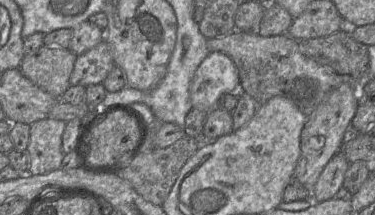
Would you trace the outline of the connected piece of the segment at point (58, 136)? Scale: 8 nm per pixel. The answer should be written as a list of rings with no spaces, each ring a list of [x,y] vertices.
[[[52,118],[30,124],[30,140],[26,149],[30,174],[40,175],[61,168],[64,157],[62,134],[65,126],[66,122]]]

